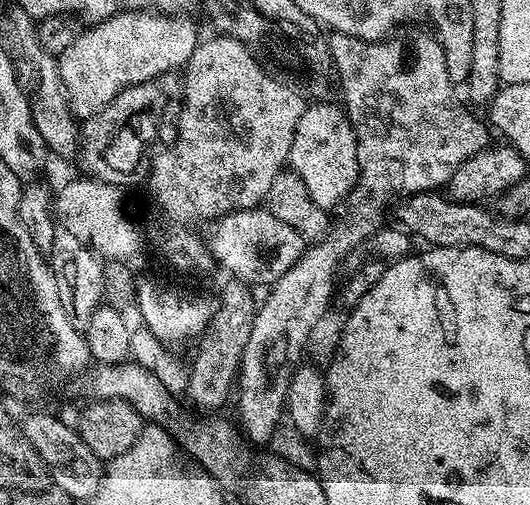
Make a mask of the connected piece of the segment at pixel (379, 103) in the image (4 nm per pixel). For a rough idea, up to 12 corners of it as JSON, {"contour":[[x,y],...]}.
{"contour":[[434,39],[327,50],[359,181],[255,309],[233,396],[267,446],[339,259],[489,144]]}

